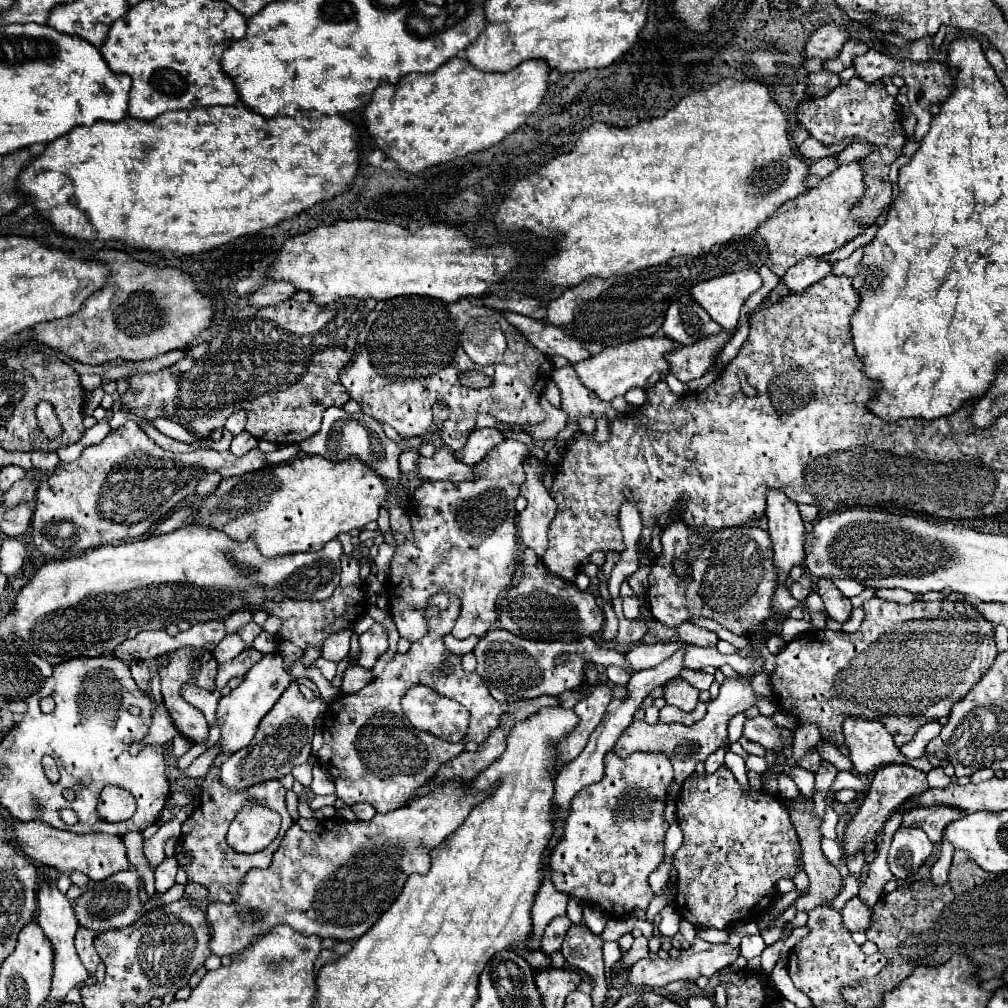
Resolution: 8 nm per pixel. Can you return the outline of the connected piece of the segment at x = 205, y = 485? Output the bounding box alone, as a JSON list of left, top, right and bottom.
[196,474,222,496]

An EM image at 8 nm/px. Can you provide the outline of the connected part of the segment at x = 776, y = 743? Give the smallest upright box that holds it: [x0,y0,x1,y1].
[744,716,786,752]

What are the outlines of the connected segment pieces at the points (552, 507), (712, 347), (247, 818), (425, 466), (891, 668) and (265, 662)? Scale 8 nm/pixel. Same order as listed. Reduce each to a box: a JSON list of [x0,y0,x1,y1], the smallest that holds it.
[[518,456,556,556],[666,330,734,382],[228,804,280,852],[416,446,474,482],[770,598,998,746],[218,654,319,754]]

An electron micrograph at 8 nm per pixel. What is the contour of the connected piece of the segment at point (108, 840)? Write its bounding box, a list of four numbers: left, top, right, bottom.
[14,820,130,882]

